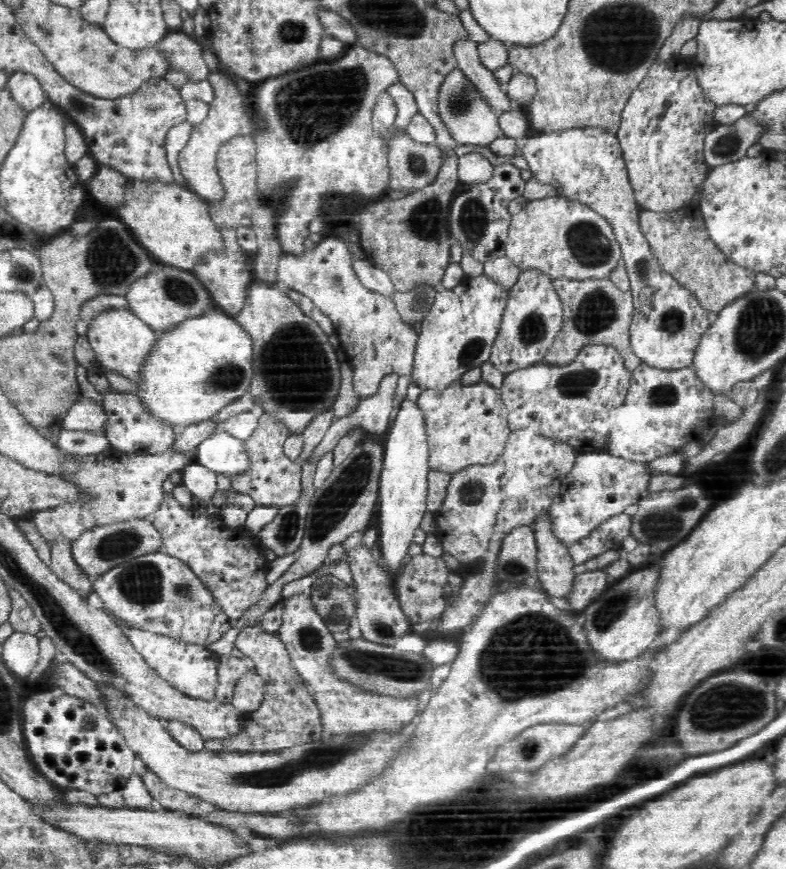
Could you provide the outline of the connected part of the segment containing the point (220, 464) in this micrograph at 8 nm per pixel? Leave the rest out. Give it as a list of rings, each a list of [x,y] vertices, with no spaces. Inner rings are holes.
[[[222,430],[204,440],[196,448],[199,453],[196,463],[217,472],[217,474],[237,475],[249,468],[249,457],[245,453],[246,441],[238,441]]]

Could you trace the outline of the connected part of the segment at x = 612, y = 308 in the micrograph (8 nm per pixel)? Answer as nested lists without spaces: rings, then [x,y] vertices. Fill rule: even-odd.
[[[609,278],[558,279],[553,281],[552,286],[563,305],[564,326],[549,348],[545,363],[553,367],[570,364],[582,348],[591,344],[612,345],[623,356],[624,364],[631,371],[643,363],[631,347],[631,324],[635,315],[631,291],[620,290]]]

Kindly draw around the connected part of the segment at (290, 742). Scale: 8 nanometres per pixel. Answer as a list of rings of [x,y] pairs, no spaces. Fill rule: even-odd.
[[[256,626],[247,629],[237,645],[244,657],[253,660],[255,671],[264,680],[264,700],[256,710],[240,713],[242,722],[238,734],[223,739],[205,740],[204,749],[216,752],[264,753],[286,751],[300,744],[320,740],[323,737],[323,726],[320,724],[319,708],[306,682],[292,665],[282,637]]]

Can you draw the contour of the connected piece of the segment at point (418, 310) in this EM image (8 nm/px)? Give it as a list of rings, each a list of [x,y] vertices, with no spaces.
[[[416,287],[412,291],[398,292],[392,295],[397,311],[400,313],[404,324],[412,326],[420,324],[427,318],[431,311],[437,290],[432,287]]]

